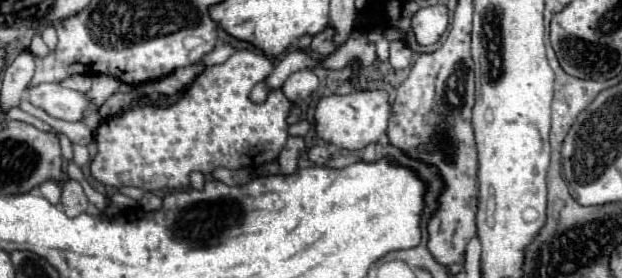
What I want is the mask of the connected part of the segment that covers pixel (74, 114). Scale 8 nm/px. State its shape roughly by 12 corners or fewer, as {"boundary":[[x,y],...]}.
{"boundary":[[57,83],[29,87],[31,105],[63,121],[81,121],[91,105]]}

